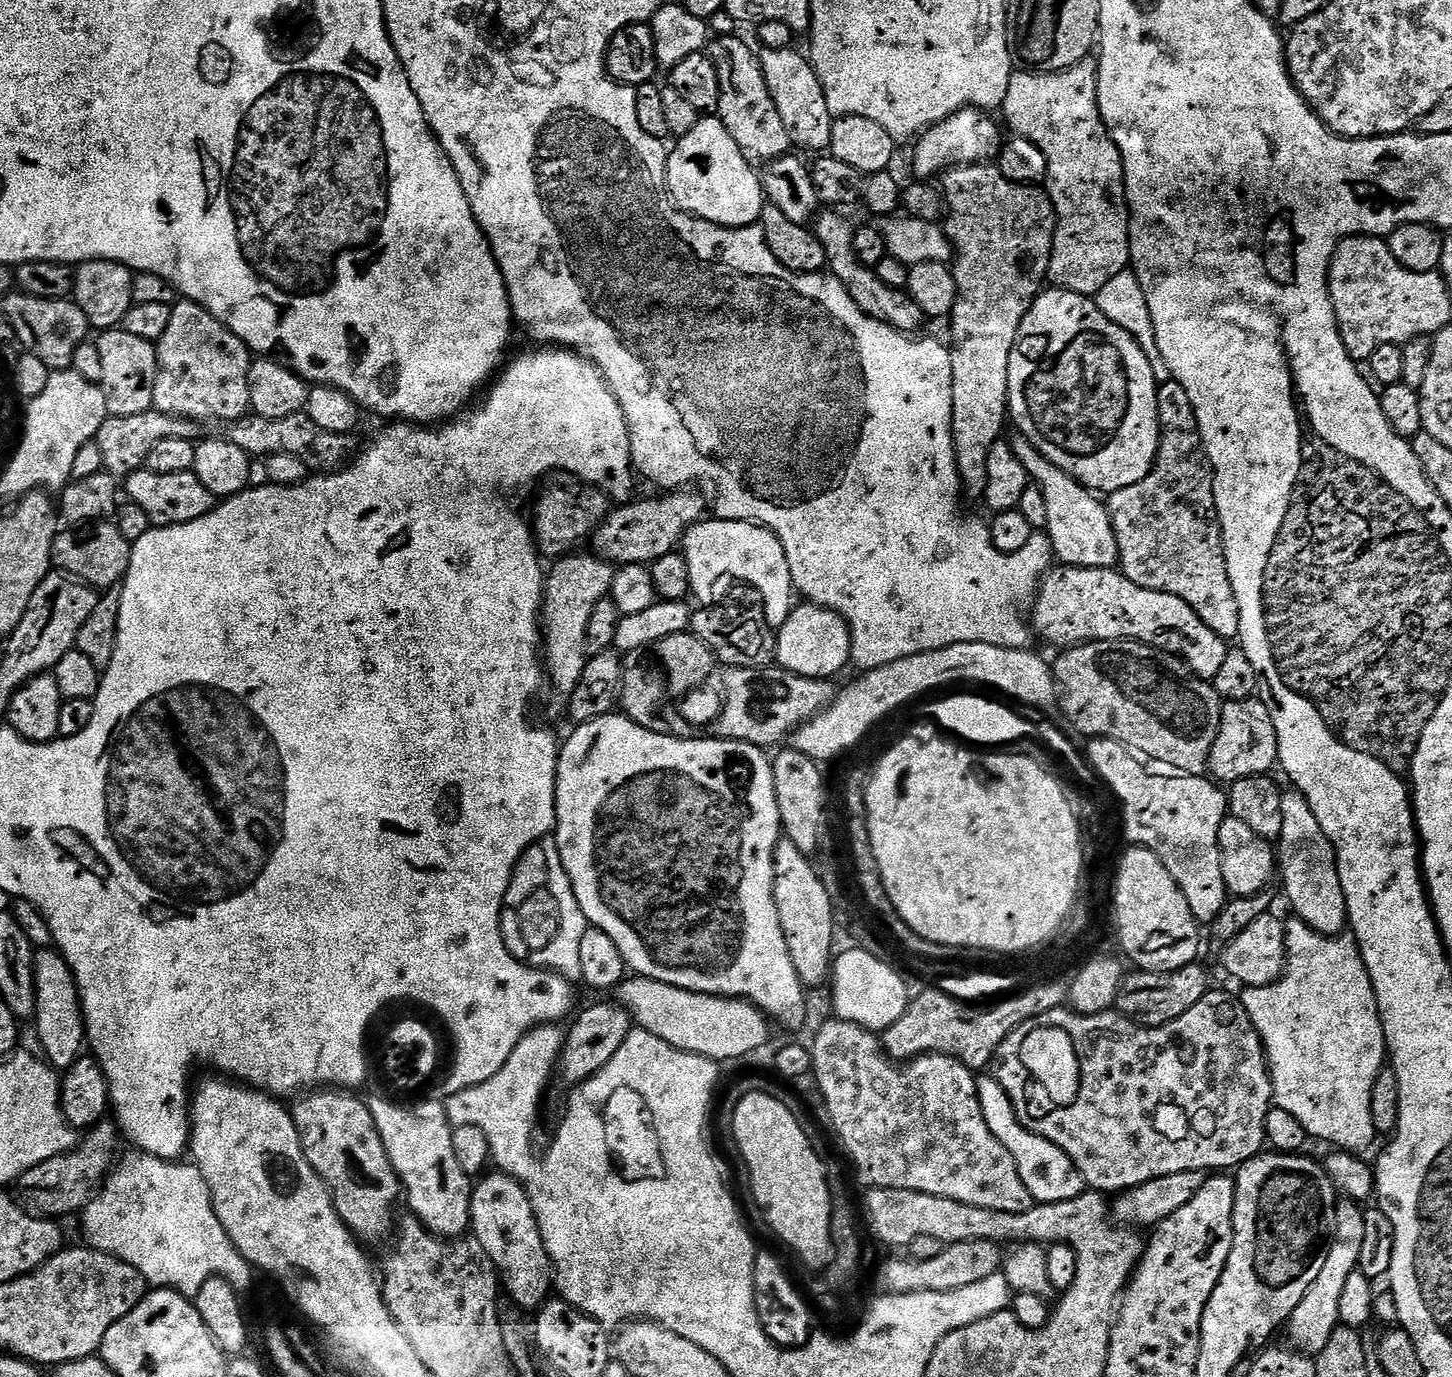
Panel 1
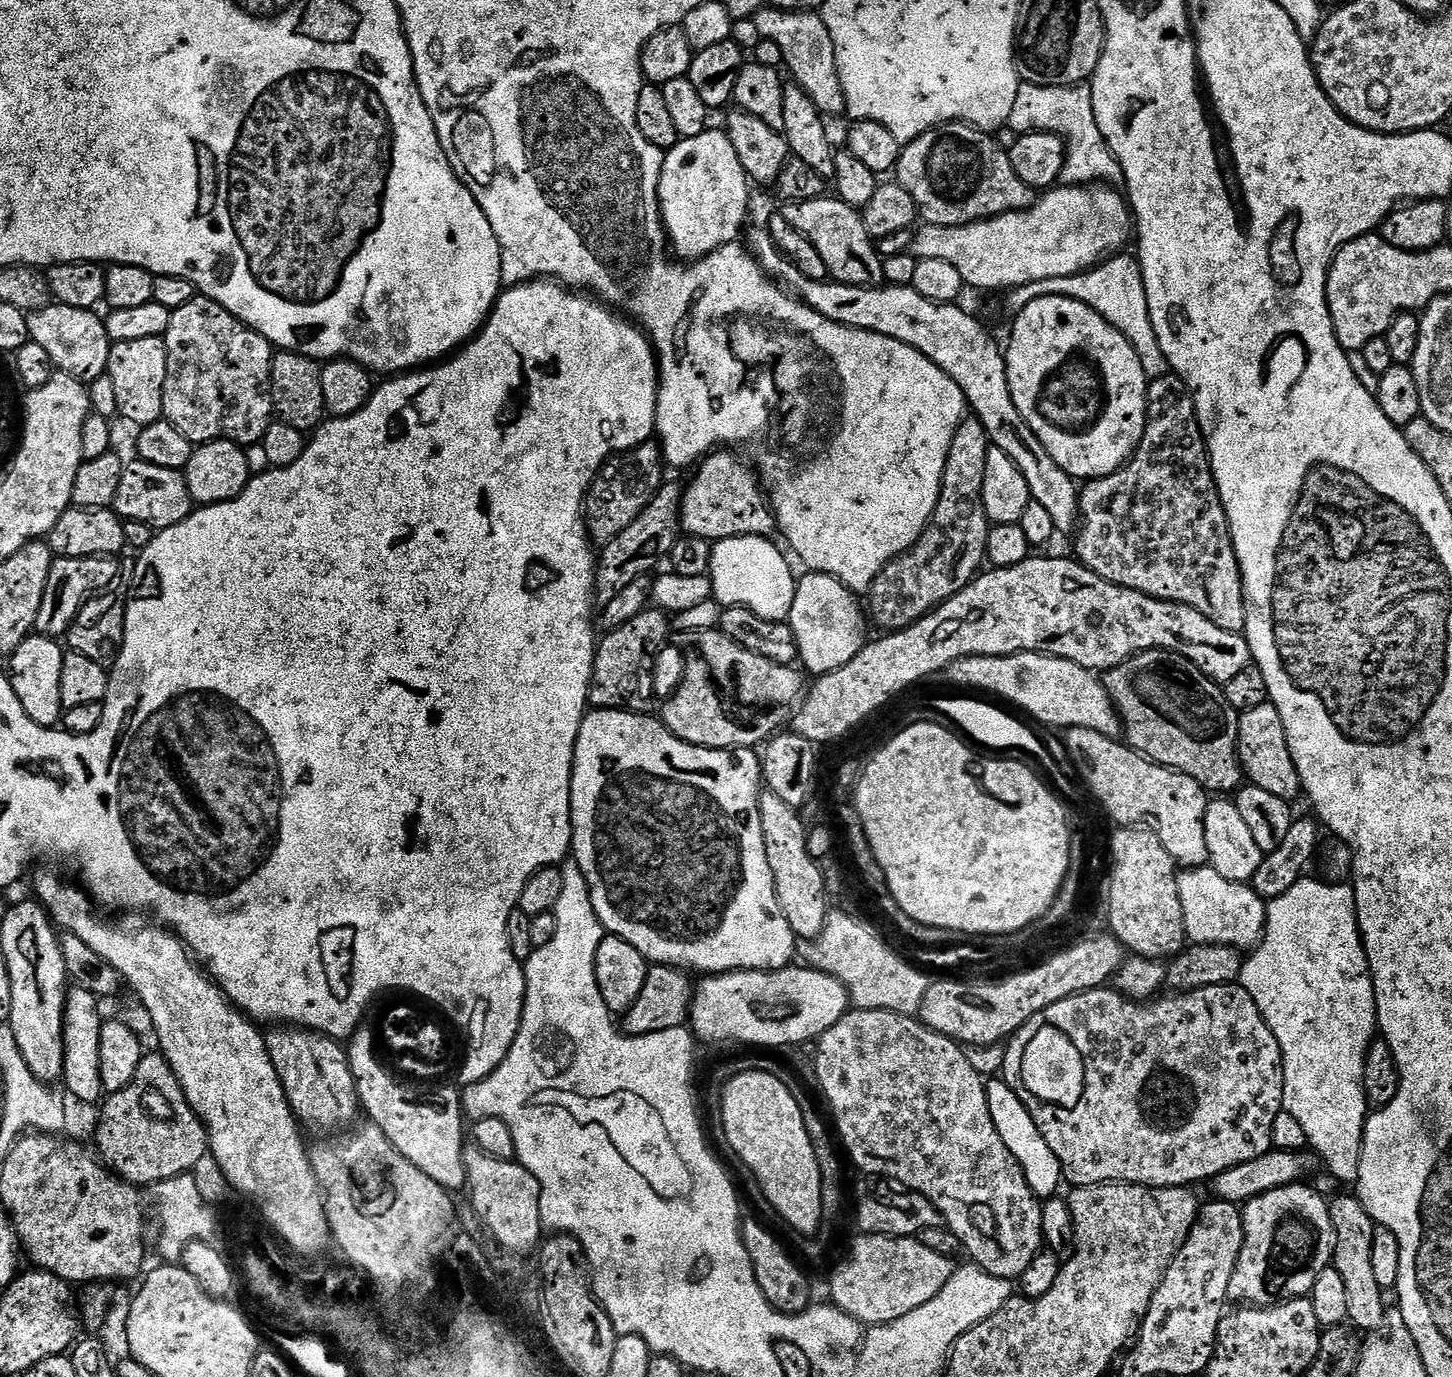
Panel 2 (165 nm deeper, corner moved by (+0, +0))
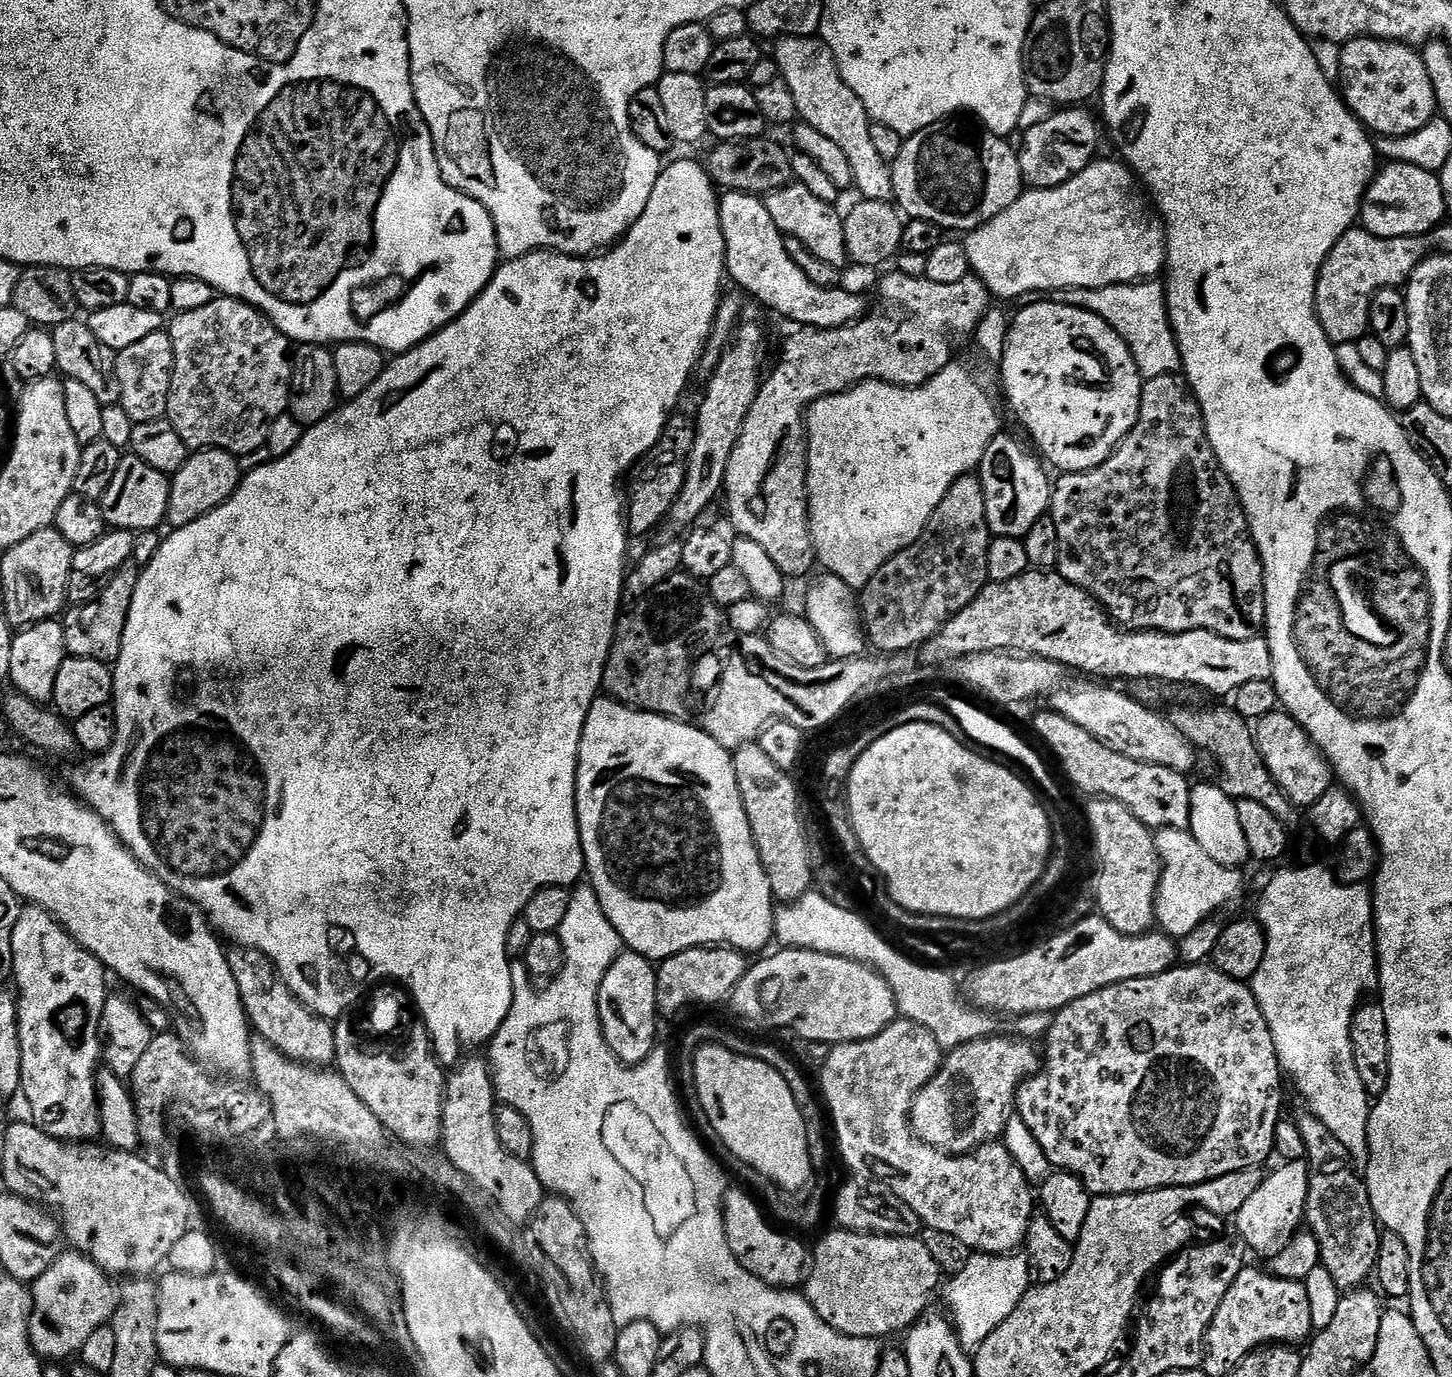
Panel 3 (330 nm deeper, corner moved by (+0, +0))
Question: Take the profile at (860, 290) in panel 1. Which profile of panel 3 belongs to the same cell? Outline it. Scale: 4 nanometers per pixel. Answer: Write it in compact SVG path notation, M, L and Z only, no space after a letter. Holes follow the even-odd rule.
M791 183L785 188L769 192L763 197L766 210L770 210L770 218L774 218L774 226L785 236L796 236L810 254L822 258L822 262L830 262L830 266L843 269L849 263L846 250L846 234L844 233L844 216L836 213L833 205L822 202L822 198L814 198L806 186Z

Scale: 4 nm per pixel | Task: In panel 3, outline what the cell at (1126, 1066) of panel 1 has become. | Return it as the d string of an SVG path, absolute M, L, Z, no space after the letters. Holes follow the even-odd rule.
M1190 964L1171 968L1169 972L1163 972L1150 978L1138 978L1137 980L1122 982L1109 988L1103 988L1094 994L1086 994L1086 998L1078 998L1074 1002L1067 1004L1065 1008L1061 1008L1059 1012L1053 1015L1052 1025L1042 1044L1042 1067L1035 1076L1028 1077L1021 1084L1020 1090L1016 1094L1014 1108L1020 1119L1026 1122L1026 1126L1030 1126L1030 1134L1034 1134L1034 1138L1038 1138L1038 1146L1042 1146L1042 1150L1046 1150L1046 1158L1050 1158L1053 1169L1074 1173L1087 1186L1088 1191L1092 1193L1093 1197L1121 1196L1127 1192L1151 1192L1153 1188L1190 1188L1198 1184L1205 1184L1207 1180L1222 1178L1222 1174L1230 1174L1243 1168L1254 1168L1263 1165L1265 1163L1263 1160L1268 1155L1270 1157L1273 1155L1276 1147L1274 1130L1282 1118L1282 1112L1280 1112L1280 1080L1282 1081L1282 1069L1276 1057L1274 1038L1270 1034L1270 1026L1266 1022L1266 1018L1254 998L1251 987L1245 981L1235 980L1226 974L1222 974L1214 966Z

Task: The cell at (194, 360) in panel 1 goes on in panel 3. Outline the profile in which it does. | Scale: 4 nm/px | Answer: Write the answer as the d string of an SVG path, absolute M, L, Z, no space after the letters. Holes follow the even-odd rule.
M221 295L198 310L177 312L171 319L167 334L174 342L174 370L166 419L190 450L221 448L237 458L245 458L259 448L261 451L268 443L270 426L288 412L294 359L290 348L288 352L288 337L281 334L259 308L232 296Z

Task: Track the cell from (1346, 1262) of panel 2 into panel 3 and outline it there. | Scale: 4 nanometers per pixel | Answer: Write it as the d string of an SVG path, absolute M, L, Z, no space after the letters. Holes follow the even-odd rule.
M1301 1111L1301 1116L1295 1117L1298 1130L1302 1134L1302 1142L1306 1142L1308 1151L1306 1161L1309 1168L1309 1196L1306 1202L1306 1224L1314 1234L1320 1251L1320 1267L1330 1270L1330 1278L1334 1278L1334 1286L1340 1288L1341 1293L1359 1289L1376 1271L1378 1258L1378 1242L1380 1241L1381 1225L1378 1223L1372 1203L1368 1197L1368 1186L1363 1179L1355 1176L1354 1165L1348 1159L1346 1146L1322 1126L1320 1119L1313 1112Z

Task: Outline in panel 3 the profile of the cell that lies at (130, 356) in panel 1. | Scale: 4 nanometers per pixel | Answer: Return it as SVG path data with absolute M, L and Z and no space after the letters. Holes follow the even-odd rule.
M161 330L134 342L134 346L126 346L126 350L116 353L116 377L120 387L119 405L124 408L133 424L163 420L168 415L168 395L174 370L174 342L168 337L167 331Z

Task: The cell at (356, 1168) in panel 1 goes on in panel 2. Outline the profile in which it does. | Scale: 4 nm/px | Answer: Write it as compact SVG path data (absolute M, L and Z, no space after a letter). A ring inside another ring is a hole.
M292 1030L296 1032L267 1033L268 1053L272 1056L274 1070L282 1082L282 1090L292 1108L292 1115L305 1129L318 1134L340 1134L355 1121L358 1113L358 1097L354 1074L348 1065L348 1053L337 1041L315 1034L310 1030Z

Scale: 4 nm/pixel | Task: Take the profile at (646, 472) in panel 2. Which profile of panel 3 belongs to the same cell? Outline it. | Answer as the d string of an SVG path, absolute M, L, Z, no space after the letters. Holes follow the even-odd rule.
M673 414L664 427L664 438L653 446L631 469L626 480L626 523L633 537L648 536L663 520L669 519L676 499L682 494L690 450L696 433L693 421L681 414Z

